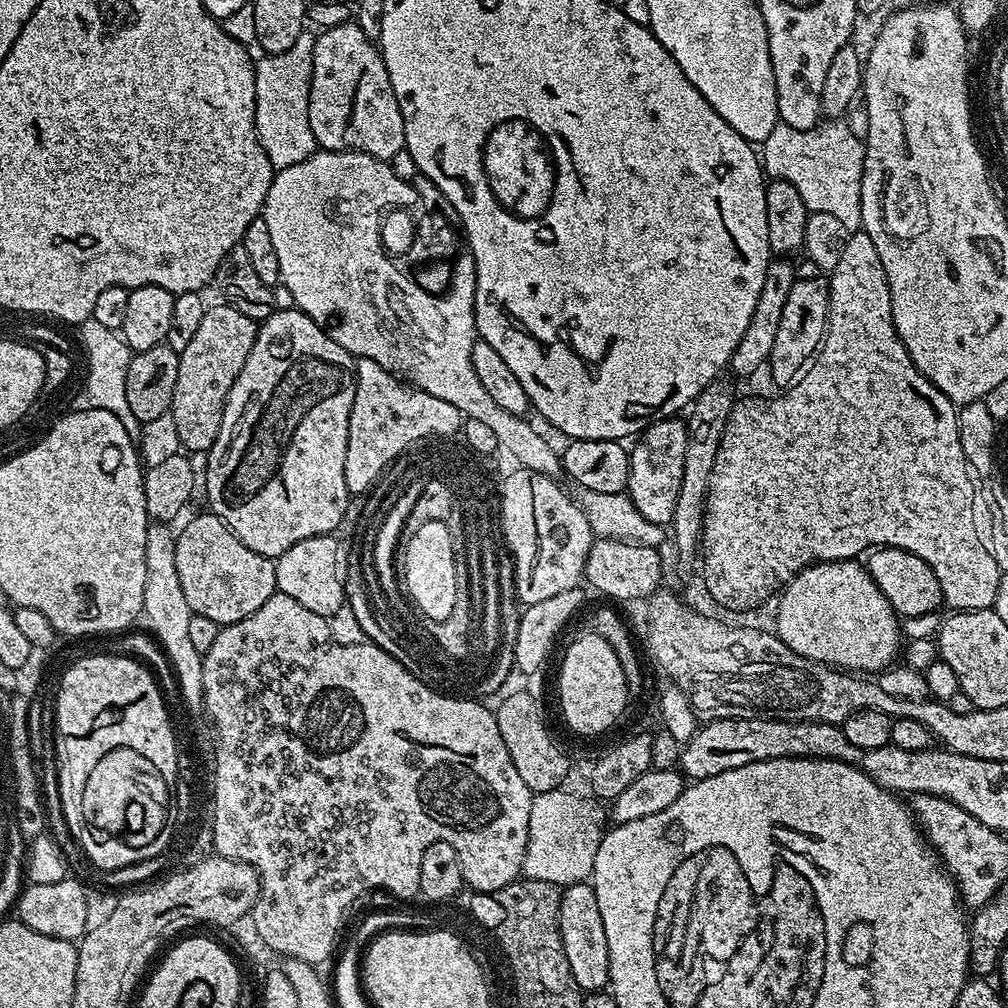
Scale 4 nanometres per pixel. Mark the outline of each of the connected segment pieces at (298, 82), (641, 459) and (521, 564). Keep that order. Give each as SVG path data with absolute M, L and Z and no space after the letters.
M305 30L298 42L290 46L290 50L282 50L282 54L261 55L254 64L256 133L273 169L276 170L305 161L318 148L309 120L310 82L315 45L316 36Z
M683 419L660 420L639 433L635 441L637 444L631 445L628 458L630 474L626 495L631 498L638 514L646 518L646 522L654 522L661 526L671 525L679 490L682 487L687 430L688 425Z
M517 467L516 472L507 473L507 487L504 494L504 522L507 537L503 541L516 565L518 588L534 586L534 576L538 568L544 568L544 546L538 530L538 504L552 504L552 488L557 481L550 476L543 476L529 468Z

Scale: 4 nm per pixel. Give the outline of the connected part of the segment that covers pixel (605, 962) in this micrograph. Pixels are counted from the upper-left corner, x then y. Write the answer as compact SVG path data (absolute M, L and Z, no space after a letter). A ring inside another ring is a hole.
M591 883L570 884L563 889L556 925L560 927L566 962L570 962L570 970L578 986L585 992L605 989L609 980L610 946L606 946L606 926L602 926L598 894L594 894Z

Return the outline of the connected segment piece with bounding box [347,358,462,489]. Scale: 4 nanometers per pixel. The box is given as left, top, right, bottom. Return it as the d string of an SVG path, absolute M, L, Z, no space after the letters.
M359 358L355 361L356 389L354 390L354 406L350 406L351 443L348 451L348 484L352 488L361 489L369 483L379 468L384 467L389 457L395 456L404 444L414 440L426 432L461 431L462 417L450 402L442 402L442 398L434 398L434 394L426 394L420 388L413 388L399 376L393 376L378 362L370 362L370 358Z

